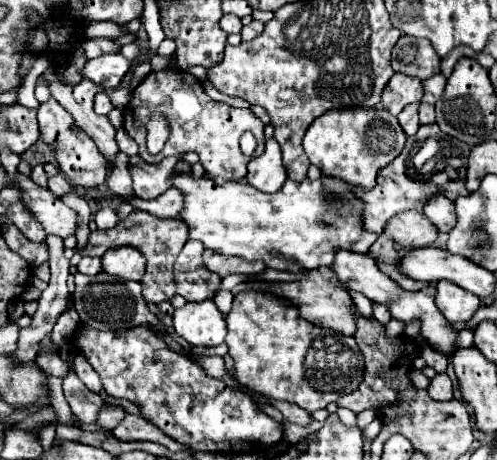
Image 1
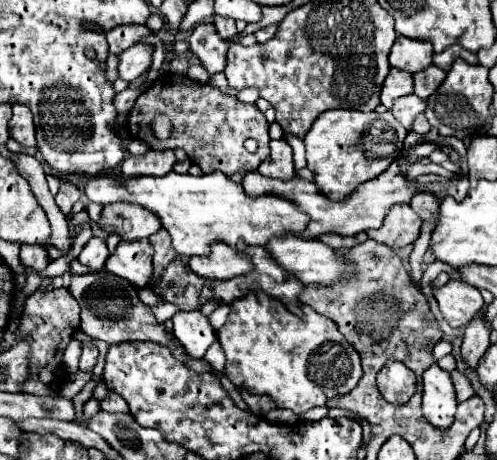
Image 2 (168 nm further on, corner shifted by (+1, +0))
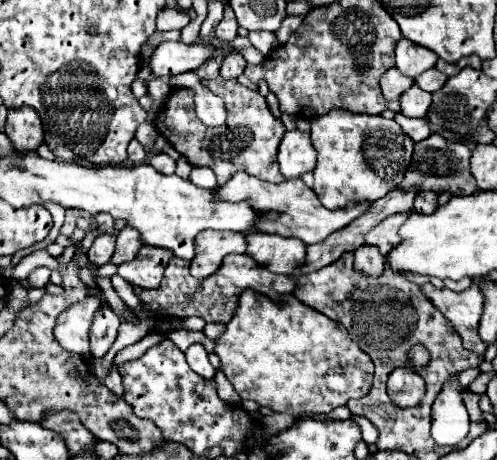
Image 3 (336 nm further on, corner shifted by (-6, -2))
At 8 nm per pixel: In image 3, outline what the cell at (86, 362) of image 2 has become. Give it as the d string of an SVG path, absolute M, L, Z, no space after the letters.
M102 307L94 313L94 321L90 327L90 353L92 357L104 357L112 347L118 333L120 317L110 309Z

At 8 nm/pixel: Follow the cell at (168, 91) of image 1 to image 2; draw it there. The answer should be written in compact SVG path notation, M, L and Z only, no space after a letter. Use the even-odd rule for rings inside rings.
M175 73L161 75L135 101L133 109L127 115L127 129L131 137L145 141L151 149L155 143L161 143L161 149L181 147L197 165L201 165L203 173L221 171L237 183L243 181L245 173L257 171L257 165L269 155L269 133L267 133L269 123L253 103L241 103L235 97L225 95L207 83L197 83L189 79L187 75L175 75ZM157 113L169 115L173 123L173 135L163 143L153 141L149 129L151 117ZM247 137L259 141L259 149L255 153L249 153L243 147L243 141Z

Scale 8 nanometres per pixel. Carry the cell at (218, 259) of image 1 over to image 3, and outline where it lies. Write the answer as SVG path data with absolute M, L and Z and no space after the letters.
M202 231L196 237L196 255L190 261L190 273L196 279L206 279L220 267L224 255L246 253L246 239L234 231Z

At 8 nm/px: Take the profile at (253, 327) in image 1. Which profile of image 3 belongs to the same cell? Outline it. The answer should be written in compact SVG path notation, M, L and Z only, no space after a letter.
M242 291L232 321L216 339L214 353L220 357L220 371L232 383L240 399L250 399L260 407L270 407L272 411L288 413L296 419L304 413L330 413L346 405L352 397L364 397L372 387L372 359L350 339L342 325L336 325L324 313L300 303L290 293L282 295L280 301L272 301L258 291Z

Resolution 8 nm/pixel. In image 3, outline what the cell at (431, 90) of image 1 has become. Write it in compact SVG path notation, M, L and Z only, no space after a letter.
M432 67L432 69L424 71L422 75L418 75L414 81L416 81L424 91L434 93L434 91L438 91L438 89L446 83L446 79L448 79L448 77L446 77L442 71L438 71L436 67Z

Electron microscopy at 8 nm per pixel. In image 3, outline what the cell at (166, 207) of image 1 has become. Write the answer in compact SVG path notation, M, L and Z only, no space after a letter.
M120 231L120 235L116 235L116 251L114 251L110 263L122 265L126 261L132 261L140 247L142 247L140 239L136 239L134 231Z

